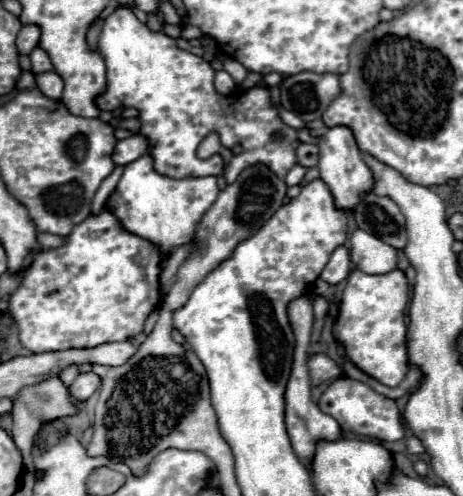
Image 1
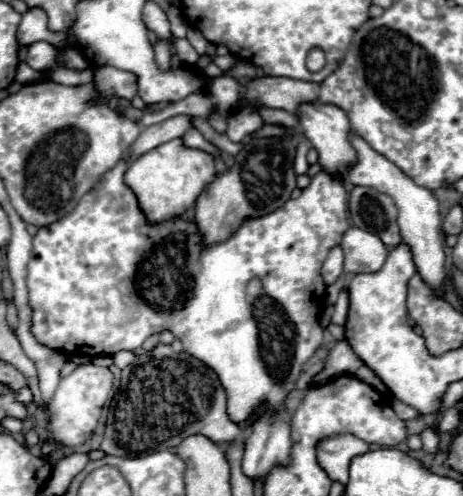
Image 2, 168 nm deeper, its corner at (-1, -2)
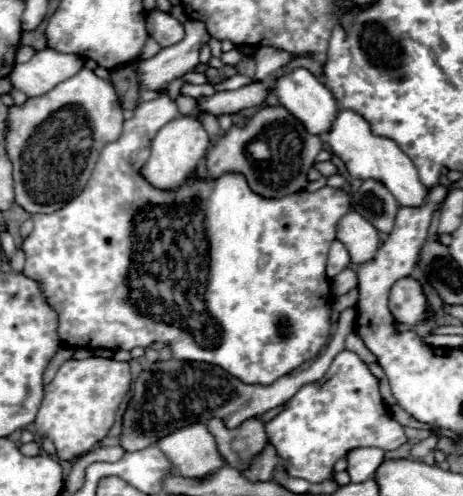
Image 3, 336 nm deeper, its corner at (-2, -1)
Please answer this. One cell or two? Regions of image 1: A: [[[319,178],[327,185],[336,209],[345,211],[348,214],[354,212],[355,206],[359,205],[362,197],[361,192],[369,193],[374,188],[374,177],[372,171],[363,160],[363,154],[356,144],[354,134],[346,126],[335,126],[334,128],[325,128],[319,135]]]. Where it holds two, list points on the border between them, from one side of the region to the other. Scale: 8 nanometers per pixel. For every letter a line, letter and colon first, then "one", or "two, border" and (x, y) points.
A: one

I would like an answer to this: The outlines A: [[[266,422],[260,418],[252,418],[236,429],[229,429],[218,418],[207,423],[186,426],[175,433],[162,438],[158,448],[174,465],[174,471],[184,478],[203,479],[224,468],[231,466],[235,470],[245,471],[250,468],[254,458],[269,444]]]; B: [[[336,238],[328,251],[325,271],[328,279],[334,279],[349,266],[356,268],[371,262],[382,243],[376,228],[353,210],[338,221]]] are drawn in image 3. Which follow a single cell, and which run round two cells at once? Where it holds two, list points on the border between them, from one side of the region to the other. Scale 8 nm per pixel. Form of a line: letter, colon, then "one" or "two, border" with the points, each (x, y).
A: two, border (205, 423), (216, 444), (225, 464)
B: two, border (337, 238), (347, 251), (351, 265)

